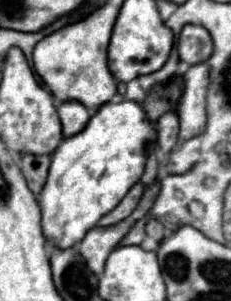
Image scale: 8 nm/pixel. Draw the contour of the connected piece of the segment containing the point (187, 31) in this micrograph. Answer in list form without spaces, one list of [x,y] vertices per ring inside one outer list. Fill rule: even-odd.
[[[189,24],[183,28],[183,32],[179,36],[177,50],[179,50],[179,56],[183,62],[187,62],[191,66],[201,64],[201,62],[209,60],[213,54],[211,34],[203,26]]]

